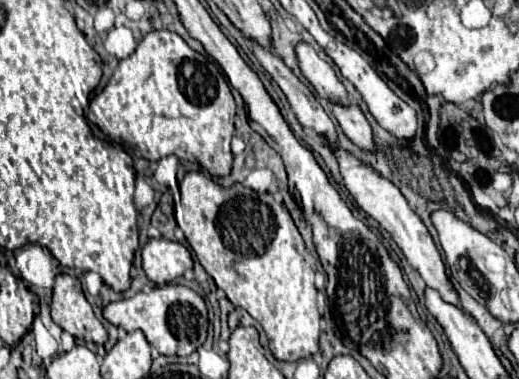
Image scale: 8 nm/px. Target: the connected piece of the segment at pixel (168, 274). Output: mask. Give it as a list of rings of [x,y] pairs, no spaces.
[[[166,238],[150,240],[142,248],[142,268],[154,284],[162,286],[180,278],[184,270],[192,268],[192,256],[180,242]]]

